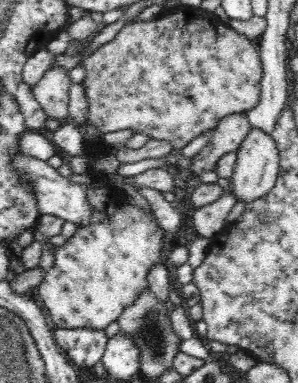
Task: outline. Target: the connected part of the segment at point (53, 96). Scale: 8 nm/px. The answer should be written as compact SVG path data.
M57 67L47 70L32 92L48 118L64 121L68 119L71 88L69 71Z

